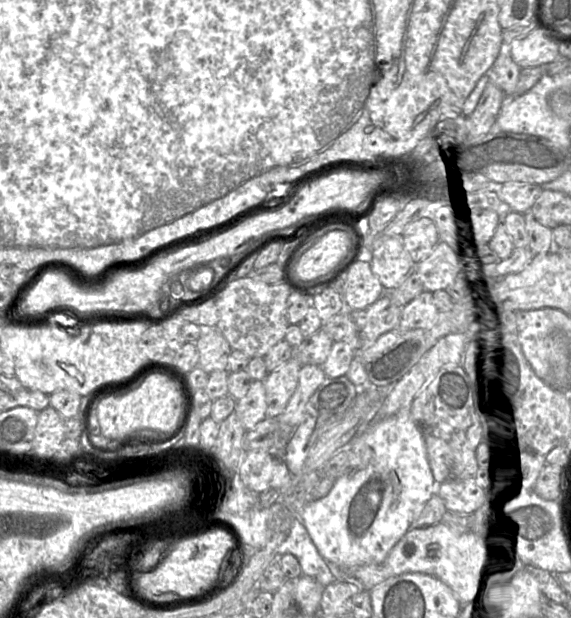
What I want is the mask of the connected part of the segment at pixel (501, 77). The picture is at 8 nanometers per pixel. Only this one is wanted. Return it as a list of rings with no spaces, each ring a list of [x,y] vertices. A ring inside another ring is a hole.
[[[502,39],[500,54],[486,74],[489,81],[497,85],[506,96],[513,96],[517,94],[520,72],[521,68],[510,56],[510,44],[504,43]]]

